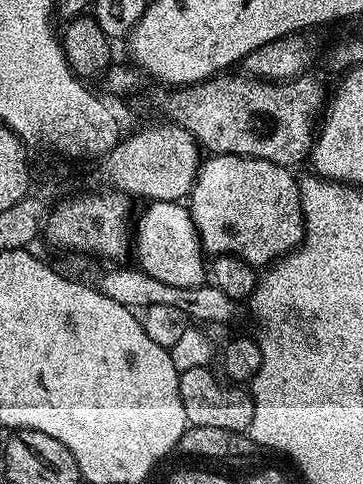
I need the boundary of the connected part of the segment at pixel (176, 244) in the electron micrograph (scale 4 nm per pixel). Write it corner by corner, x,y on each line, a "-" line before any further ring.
152,201
144,206
143,214
140,217
138,214
133,225
133,257
135,253
136,259
139,260
136,261
138,268
153,275
153,279
161,279
161,283
169,283
169,287
197,287
204,284
209,265
205,260
203,244
191,218
190,208
178,201

